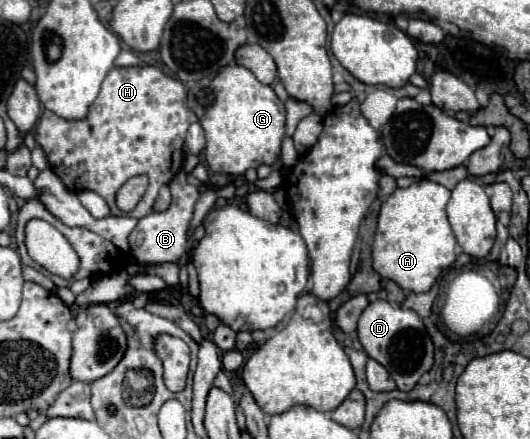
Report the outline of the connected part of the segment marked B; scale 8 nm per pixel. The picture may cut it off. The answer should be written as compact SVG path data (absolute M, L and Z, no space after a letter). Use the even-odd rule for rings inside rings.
M179 171L179 175L175 175L175 179L169 183L173 201L171 207L163 213L151 213L143 219L139 219L135 231L131 231L129 235L129 247L131 247L131 257L139 263L139 265L159 265L159 263L177 263L185 251L187 251L187 227L189 221L193 217L193 205L199 197L197 187L187 183L187 173Z

